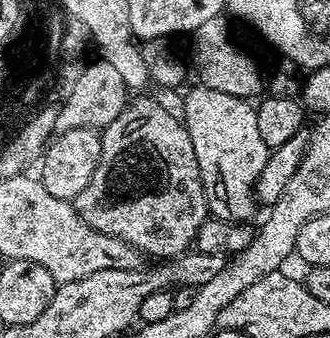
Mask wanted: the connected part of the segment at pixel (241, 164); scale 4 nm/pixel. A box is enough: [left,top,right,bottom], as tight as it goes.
[182,85,269,223]

